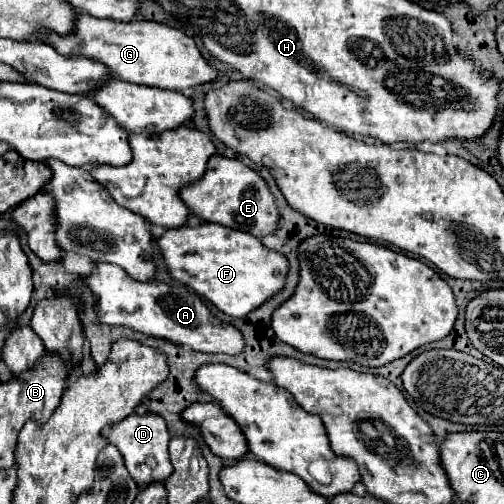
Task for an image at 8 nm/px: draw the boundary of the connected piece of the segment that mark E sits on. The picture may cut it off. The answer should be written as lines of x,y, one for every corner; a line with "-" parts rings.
220,154
208,160
206,174
198,182
194,182
194,186
190,184
182,188
182,200
202,220
236,228
256,238
274,234
280,220
280,214
274,204
274,196
270,194
264,178
252,168
244,166
240,160
226,158

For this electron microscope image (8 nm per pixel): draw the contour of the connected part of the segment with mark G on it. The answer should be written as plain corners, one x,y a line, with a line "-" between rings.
82,14
78,18
78,30
74,34
46,34
42,40
52,44
62,54
98,60
108,66
116,80
126,80
132,84
184,92
186,88
210,84
218,78
218,72
206,62
196,42
188,34
158,22
136,20
124,24
114,20
98,20
88,14

